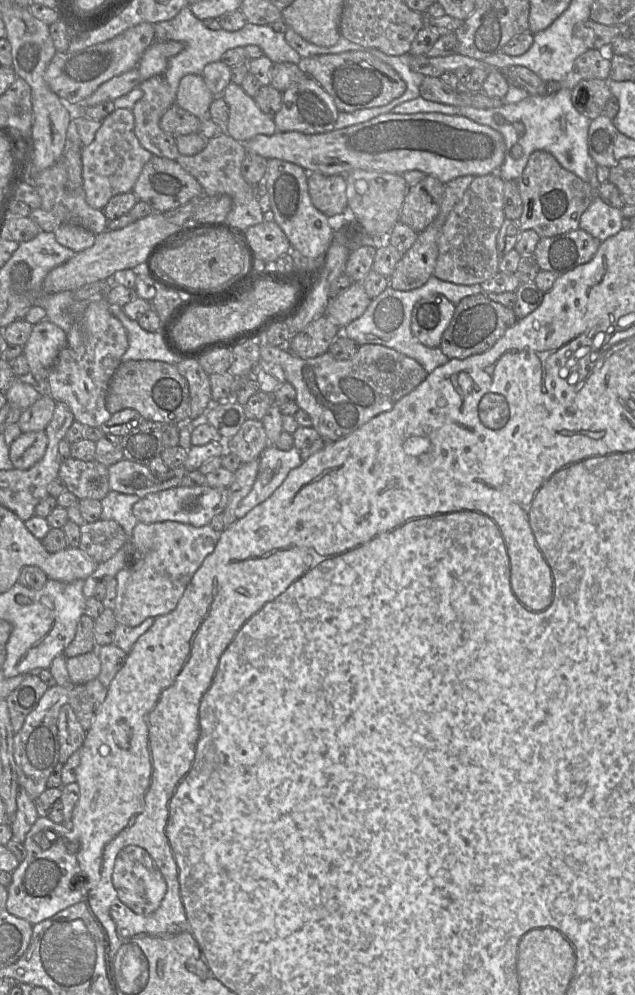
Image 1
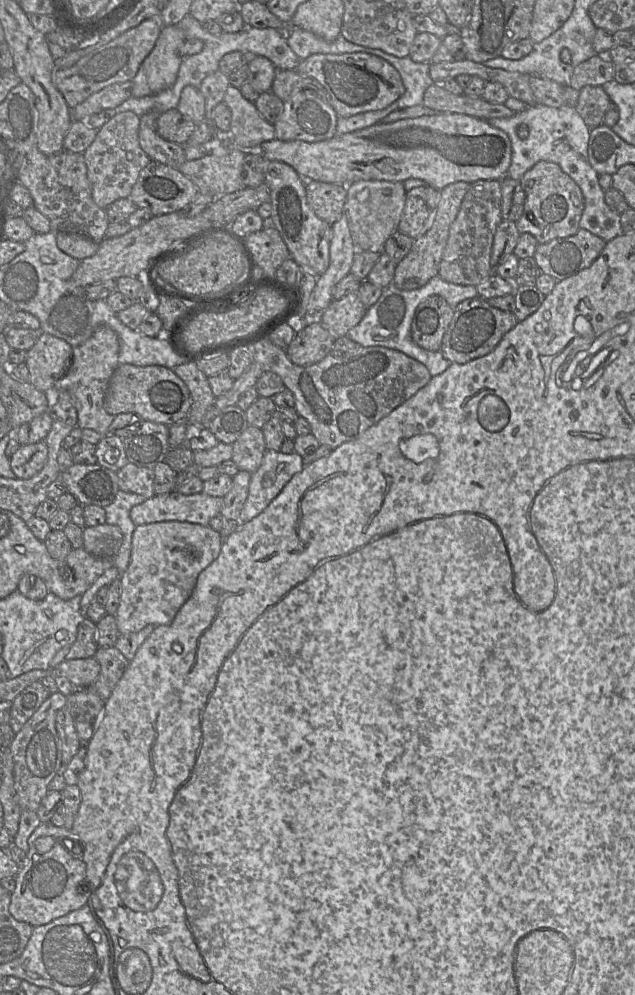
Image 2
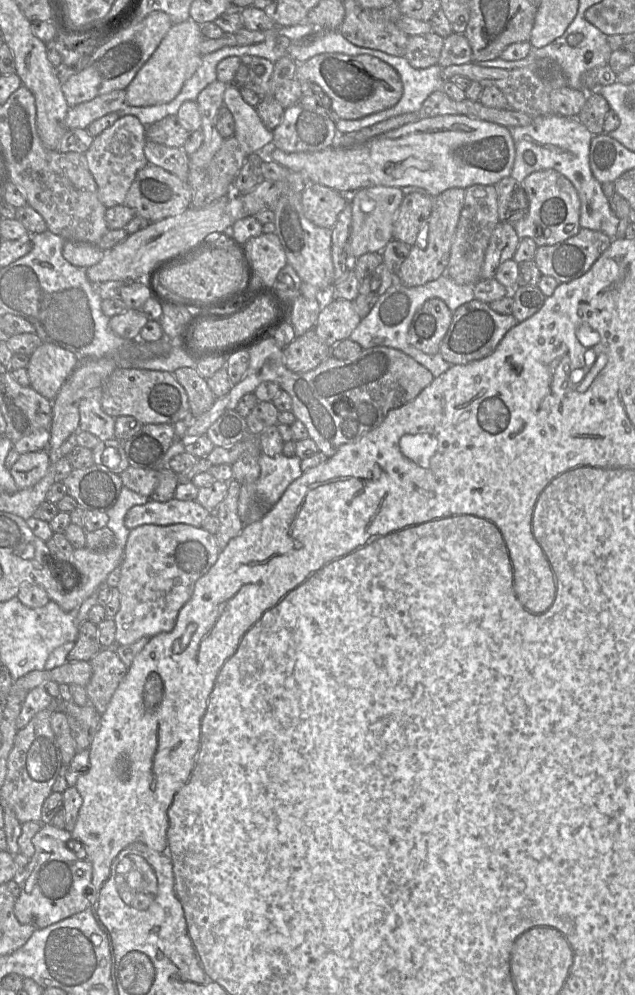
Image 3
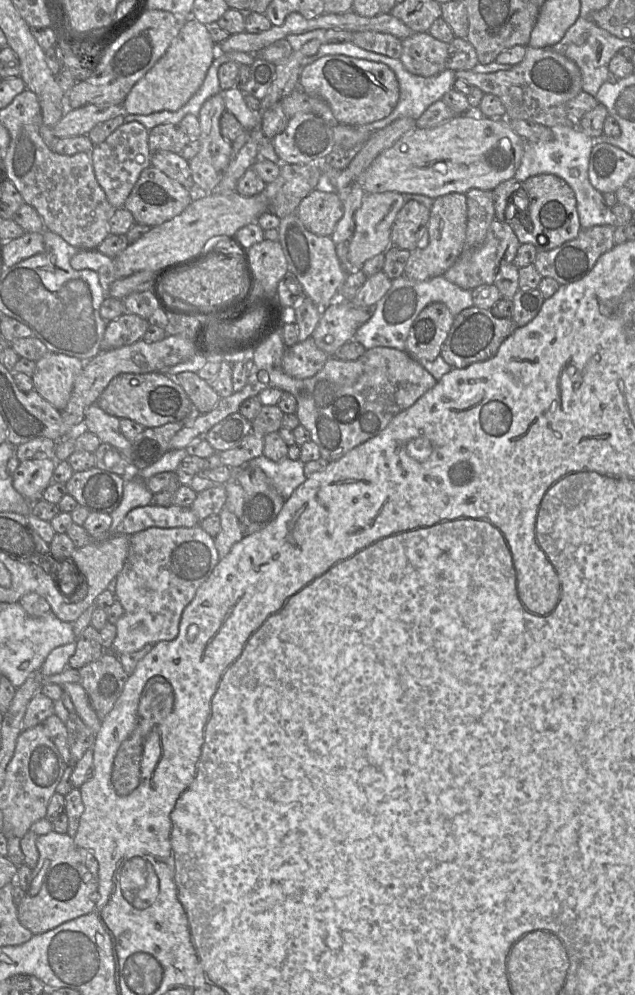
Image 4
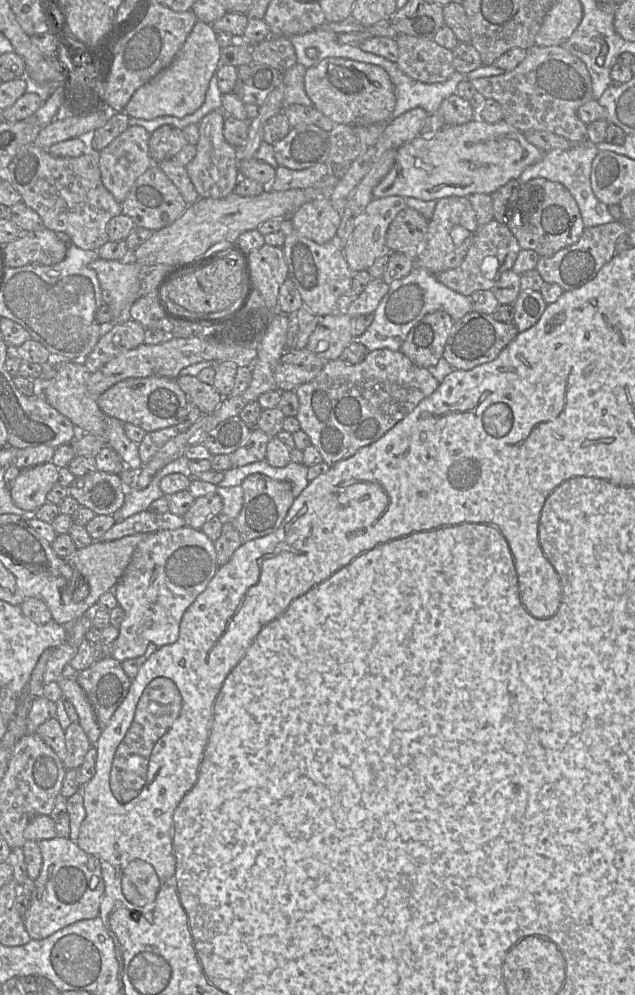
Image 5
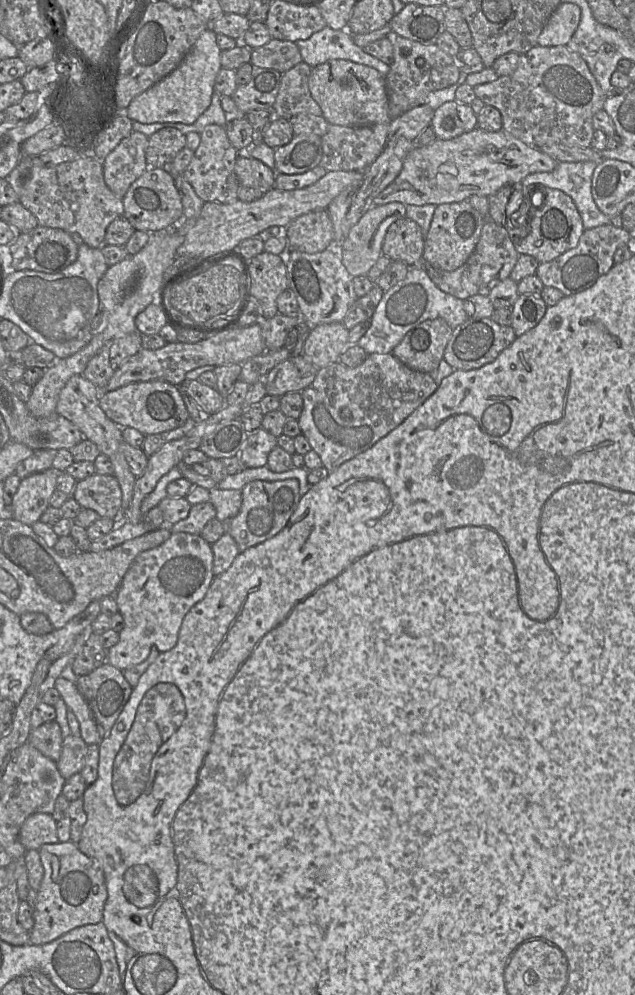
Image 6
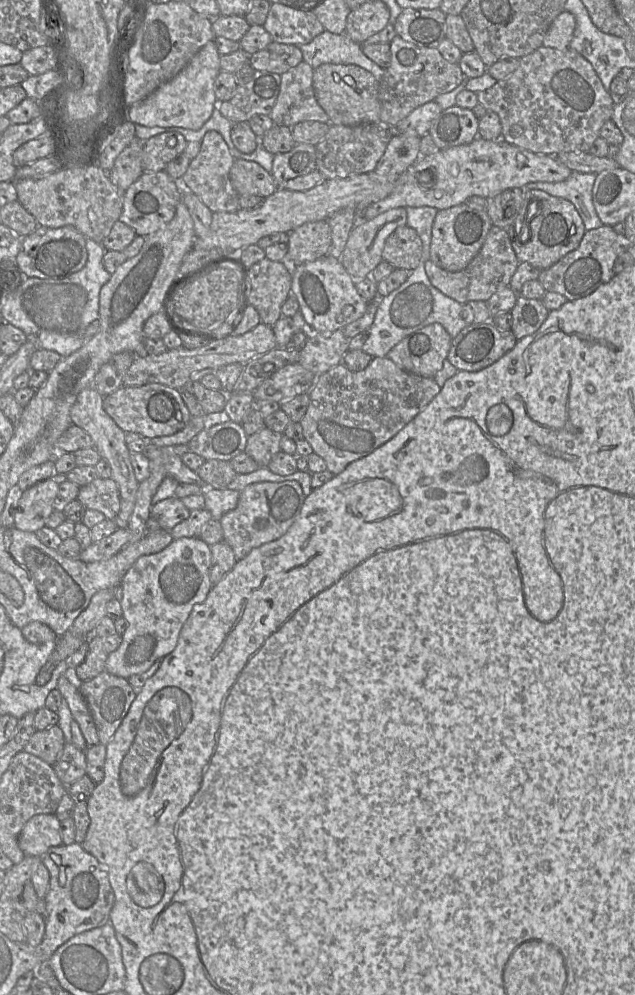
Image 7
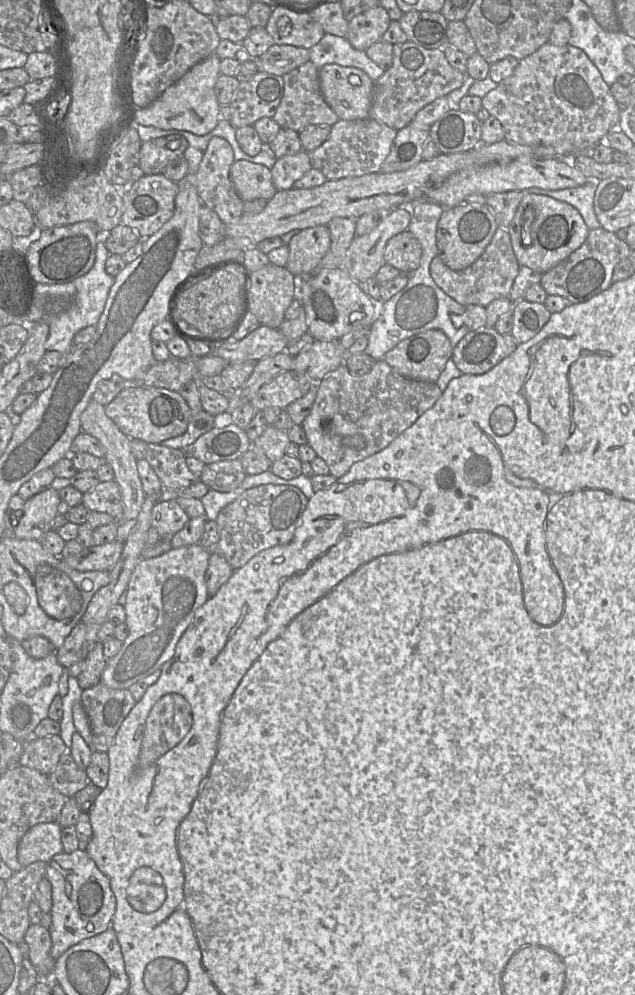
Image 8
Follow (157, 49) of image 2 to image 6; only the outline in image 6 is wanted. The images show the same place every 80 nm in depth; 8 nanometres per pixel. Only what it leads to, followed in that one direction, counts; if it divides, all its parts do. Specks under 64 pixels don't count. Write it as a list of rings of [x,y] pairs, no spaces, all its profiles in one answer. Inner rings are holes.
[[[204,30],[179,65],[153,86],[132,99],[126,108],[126,115],[143,124],[176,122],[193,124],[209,107],[214,92],[214,82],[221,67],[221,49],[216,33]]]

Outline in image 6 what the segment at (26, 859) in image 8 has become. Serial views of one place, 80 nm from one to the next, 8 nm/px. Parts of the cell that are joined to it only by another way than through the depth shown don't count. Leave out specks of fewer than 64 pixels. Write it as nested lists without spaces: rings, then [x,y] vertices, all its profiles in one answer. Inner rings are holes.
[[[50,814],[30,815],[21,825],[19,841],[27,851],[39,850],[46,844],[59,843],[56,821]]]

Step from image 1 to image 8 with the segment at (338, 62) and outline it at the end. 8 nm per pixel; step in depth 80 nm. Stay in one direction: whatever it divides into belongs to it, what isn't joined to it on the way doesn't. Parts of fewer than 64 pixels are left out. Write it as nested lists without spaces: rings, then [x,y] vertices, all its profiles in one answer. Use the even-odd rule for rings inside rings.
[[[326,64],[319,69],[321,94],[341,120],[369,118],[374,81],[361,69]]]

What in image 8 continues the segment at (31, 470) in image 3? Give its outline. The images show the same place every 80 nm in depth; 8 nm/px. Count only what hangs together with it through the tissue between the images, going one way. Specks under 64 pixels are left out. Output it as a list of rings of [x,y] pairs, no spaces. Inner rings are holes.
[[[50,486],[26,500],[23,514],[15,527],[15,537],[39,541],[46,532],[52,530],[60,499],[59,491]]]

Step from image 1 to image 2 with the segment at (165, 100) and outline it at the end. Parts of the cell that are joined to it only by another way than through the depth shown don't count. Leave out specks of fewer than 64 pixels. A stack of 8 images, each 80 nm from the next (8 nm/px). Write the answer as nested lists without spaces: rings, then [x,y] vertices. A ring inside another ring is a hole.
[[[148,112],[139,117],[140,147],[150,160],[180,169],[186,161],[183,145],[163,139],[156,131],[156,121],[162,113]]]

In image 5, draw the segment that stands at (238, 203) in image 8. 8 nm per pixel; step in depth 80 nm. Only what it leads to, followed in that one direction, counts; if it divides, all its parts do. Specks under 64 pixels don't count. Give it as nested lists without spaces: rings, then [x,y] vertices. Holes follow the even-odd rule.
[[[215,110],[205,115],[198,124],[199,140],[197,152],[185,167],[200,198],[224,198],[234,189],[240,179],[236,148],[229,144],[223,135],[225,112]]]

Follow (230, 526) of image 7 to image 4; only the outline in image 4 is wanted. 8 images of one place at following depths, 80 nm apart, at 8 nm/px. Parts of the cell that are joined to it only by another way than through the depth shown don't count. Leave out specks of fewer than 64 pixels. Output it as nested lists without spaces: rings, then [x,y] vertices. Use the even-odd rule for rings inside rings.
[[[240,466],[233,471],[233,480],[245,491],[244,512],[240,520],[244,536],[269,526],[281,512],[285,500],[258,466]]]

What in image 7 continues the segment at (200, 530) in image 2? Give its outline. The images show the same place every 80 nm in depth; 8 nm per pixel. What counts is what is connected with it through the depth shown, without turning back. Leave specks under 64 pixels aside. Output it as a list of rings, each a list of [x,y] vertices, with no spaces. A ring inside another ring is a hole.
[[[182,537],[174,539],[162,551],[143,555],[126,572],[121,581],[122,617],[127,621],[127,628],[122,635],[121,645],[106,660],[106,671],[125,678],[148,670],[157,660],[173,652],[176,648],[183,625],[193,607],[207,598],[212,585],[210,580],[211,547],[200,537]]]

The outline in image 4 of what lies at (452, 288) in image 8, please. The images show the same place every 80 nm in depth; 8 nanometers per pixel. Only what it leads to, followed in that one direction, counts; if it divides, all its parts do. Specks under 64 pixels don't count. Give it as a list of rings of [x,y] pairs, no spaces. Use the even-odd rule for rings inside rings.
[[[495,218],[487,231],[486,238],[482,245],[476,248],[465,248],[457,261],[443,276],[449,282],[470,291],[481,285],[493,284],[500,268],[513,263],[519,246],[520,242],[511,226]]]

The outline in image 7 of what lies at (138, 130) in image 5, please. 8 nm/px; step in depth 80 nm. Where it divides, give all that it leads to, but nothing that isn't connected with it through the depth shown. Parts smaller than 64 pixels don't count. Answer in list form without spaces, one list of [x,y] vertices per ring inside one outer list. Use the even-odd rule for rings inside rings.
[[[135,137],[131,143],[118,155],[113,168],[109,172],[111,182],[124,192],[143,173],[142,140]]]

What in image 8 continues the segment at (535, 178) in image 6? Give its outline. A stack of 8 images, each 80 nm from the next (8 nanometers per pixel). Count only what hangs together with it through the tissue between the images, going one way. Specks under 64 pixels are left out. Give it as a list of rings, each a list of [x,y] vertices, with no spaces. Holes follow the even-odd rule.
[[[588,180],[582,186],[562,190],[543,189],[543,194],[561,202],[568,203],[576,208],[589,231],[595,230],[601,227],[594,210],[594,196],[598,181],[599,180]]]

